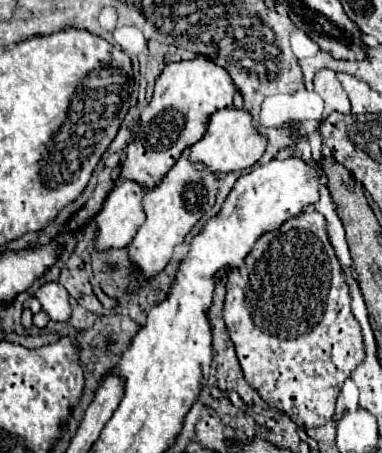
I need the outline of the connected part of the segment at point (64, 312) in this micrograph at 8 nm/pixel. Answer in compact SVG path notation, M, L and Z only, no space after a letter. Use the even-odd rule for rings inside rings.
M47 283L43 285L35 295L43 307L43 311L49 315L51 321L69 321L71 317L71 305L69 305L69 293L59 283Z

